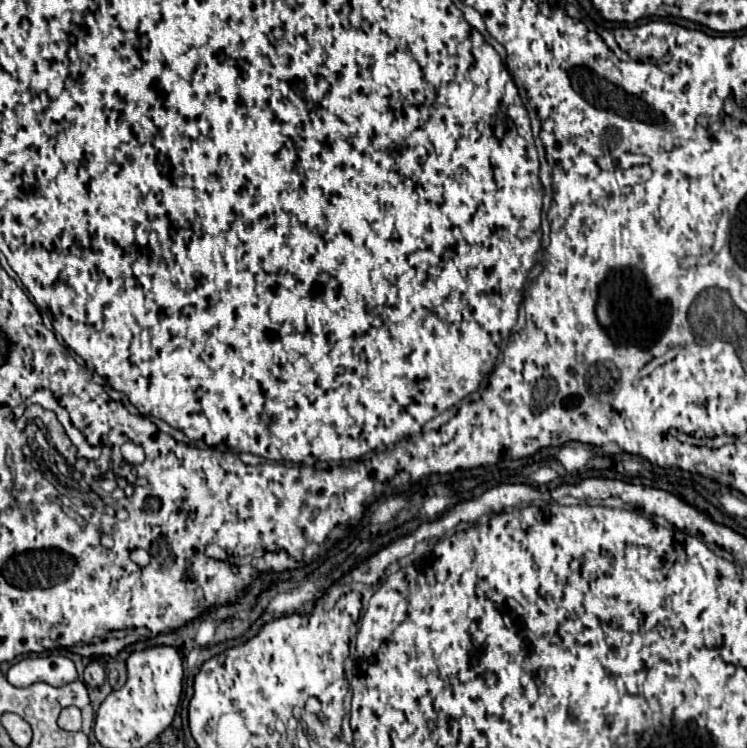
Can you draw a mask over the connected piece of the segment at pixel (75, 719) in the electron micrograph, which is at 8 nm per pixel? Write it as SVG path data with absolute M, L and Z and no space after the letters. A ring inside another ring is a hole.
M67 706L61 710L61 728L67 732L81 730L81 710L75 706Z

